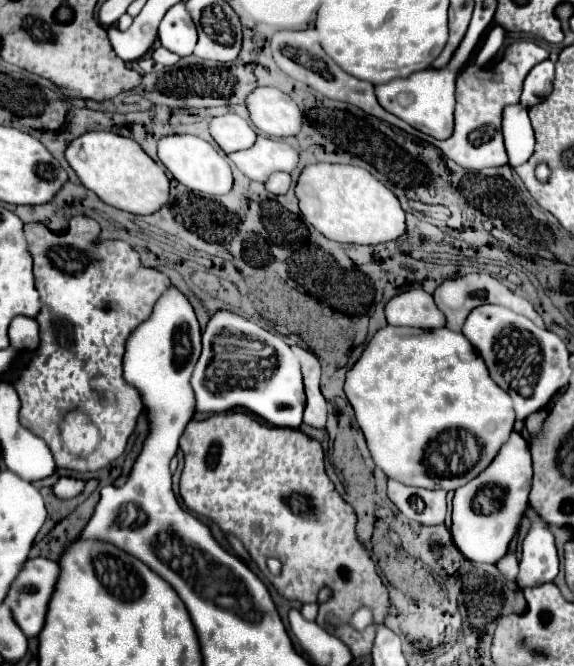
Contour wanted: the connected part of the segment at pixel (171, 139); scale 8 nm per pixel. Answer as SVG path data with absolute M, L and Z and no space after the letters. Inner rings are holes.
M170 134L158 140L158 160L174 180L204 194L226 194L232 188L232 170L226 156L220 156L206 140L192 134Z

